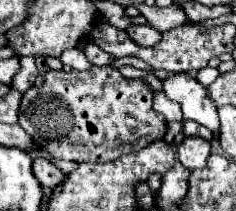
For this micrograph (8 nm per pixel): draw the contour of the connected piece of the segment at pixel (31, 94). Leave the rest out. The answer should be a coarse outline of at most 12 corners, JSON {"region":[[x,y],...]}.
{"region":[[112,66],[48,70],[18,124],[56,160],[164,138],[150,88]]}

